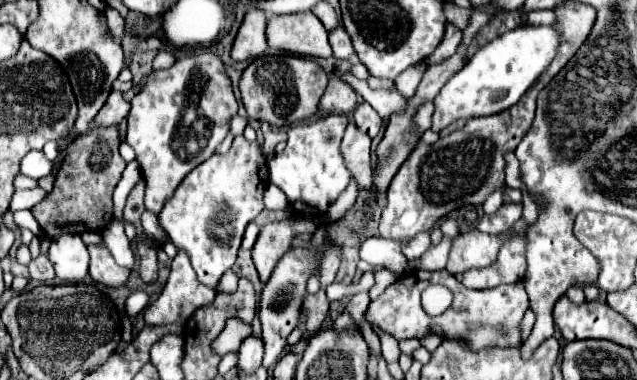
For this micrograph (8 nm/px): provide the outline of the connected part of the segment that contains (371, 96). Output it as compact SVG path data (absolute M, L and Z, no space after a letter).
M348 73L348 75L342 75L342 79L346 79L348 83L352 83L354 91L356 91L366 103L370 103L370 105L380 113L382 119L388 119L392 113L406 109L408 99L402 97L396 89L392 89L392 91L374 91L374 89L368 87L366 81L356 79L356 77L350 75L350 73Z

